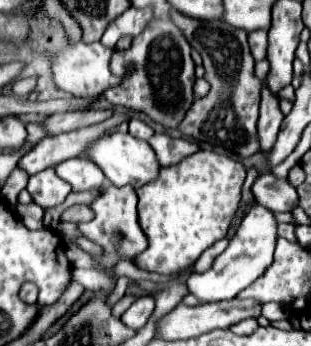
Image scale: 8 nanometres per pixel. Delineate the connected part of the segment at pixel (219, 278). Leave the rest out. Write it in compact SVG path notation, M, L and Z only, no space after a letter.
M253 204L253 208L247 212L243 222L239 224L225 252L213 260L213 266L201 274L193 274L187 280L189 292L195 298L199 298L203 304L235 298L241 290L245 290L251 282L255 282L265 272L265 268L271 264L273 250L275 250L275 238L277 238L277 222L273 214L267 208Z

